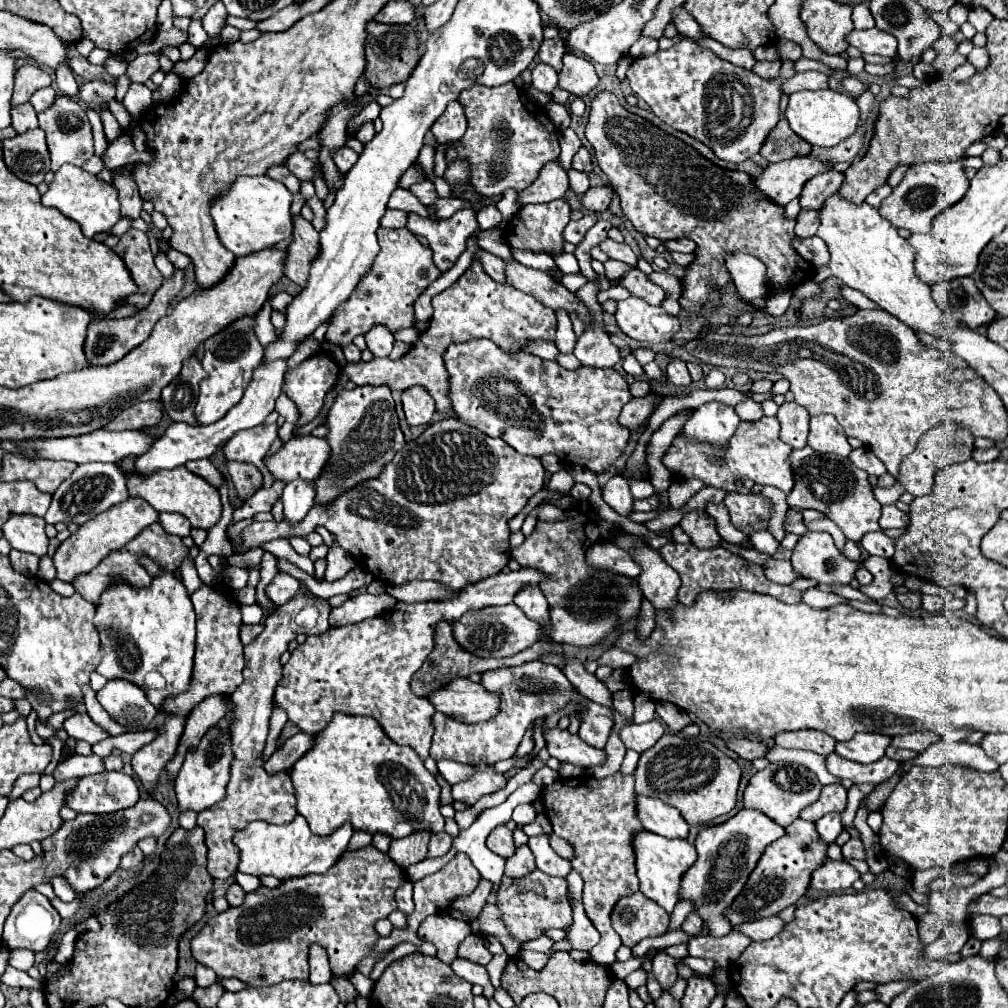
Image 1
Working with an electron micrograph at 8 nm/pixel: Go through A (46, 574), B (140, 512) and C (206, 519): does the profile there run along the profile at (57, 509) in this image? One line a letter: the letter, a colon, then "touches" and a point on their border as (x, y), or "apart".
A: apart
B: touches (103, 511)
C: touches (126, 478)

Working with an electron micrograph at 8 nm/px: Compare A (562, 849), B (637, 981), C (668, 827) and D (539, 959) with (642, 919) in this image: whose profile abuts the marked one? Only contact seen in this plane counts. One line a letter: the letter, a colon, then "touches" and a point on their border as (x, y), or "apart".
A: apart
B: apart
C: apart
D: apart

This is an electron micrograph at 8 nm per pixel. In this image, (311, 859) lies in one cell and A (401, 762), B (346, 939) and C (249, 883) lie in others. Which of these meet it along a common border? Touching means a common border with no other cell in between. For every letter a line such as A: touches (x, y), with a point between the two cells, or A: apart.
A: touches (311, 829)
B: touches (317, 873)
C: touches (248, 874)

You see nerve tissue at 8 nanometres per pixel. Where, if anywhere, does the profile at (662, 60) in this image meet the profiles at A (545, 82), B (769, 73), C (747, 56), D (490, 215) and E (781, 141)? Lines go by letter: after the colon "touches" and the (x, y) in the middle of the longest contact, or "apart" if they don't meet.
A: apart
B: touches (767, 79)
C: touches (720, 57)
D: apart
E: touches (768, 134)

